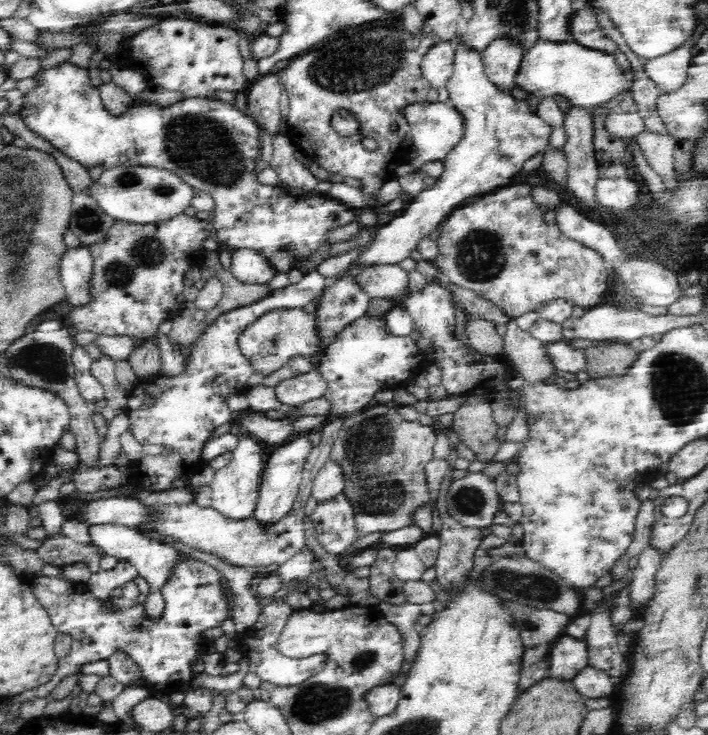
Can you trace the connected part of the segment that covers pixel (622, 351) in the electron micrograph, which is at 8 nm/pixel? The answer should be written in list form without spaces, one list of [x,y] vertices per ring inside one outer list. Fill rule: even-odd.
[[[622,342],[589,346],[583,351],[586,355],[585,371],[590,376],[589,380],[623,376],[639,354],[630,343]]]

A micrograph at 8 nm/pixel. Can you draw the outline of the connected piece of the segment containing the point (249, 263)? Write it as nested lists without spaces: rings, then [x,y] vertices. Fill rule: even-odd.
[[[239,248],[230,250],[231,266],[229,272],[236,280],[246,284],[268,285],[278,273],[268,258],[255,250]]]

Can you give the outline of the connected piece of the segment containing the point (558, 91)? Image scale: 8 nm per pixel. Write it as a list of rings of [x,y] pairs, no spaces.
[[[539,39],[530,51],[523,56],[522,63],[519,66],[518,75],[515,77],[515,83],[528,95],[534,95],[541,99],[559,99],[570,102],[572,105],[579,106],[585,110],[599,107],[607,103],[610,99],[618,96],[625,91],[630,90],[633,78],[625,74],[624,70],[618,66],[612,54],[592,50],[590,48],[577,44],[576,41],[570,41],[566,44],[554,41],[543,41]]]

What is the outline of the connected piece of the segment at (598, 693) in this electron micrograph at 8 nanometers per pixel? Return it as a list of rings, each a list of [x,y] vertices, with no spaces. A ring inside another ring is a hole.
[[[590,665],[586,666],[572,682],[576,691],[585,699],[614,697],[616,693],[616,687],[610,682],[610,676]]]

